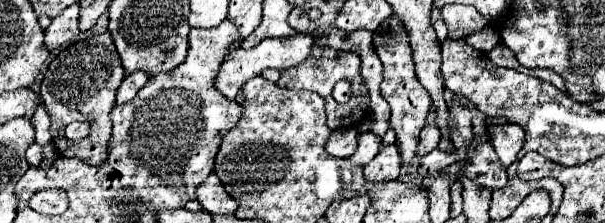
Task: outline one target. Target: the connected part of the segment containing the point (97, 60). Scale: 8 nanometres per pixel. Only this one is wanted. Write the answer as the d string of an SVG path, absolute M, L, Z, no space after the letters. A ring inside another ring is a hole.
M109 33L71 43L69 47L65 47L63 51L59 51L55 55L55 59L47 67L39 95L51 117L49 131L51 131L53 143L57 145L59 155L79 157L93 165L97 165L105 159L107 143L111 137L109 111L115 107L115 93L123 79L125 79L125 71L123 71L121 59L117 55L117 49L115 49ZM75 119L87 119L93 123L91 135L79 143L71 143L63 133L65 127Z

